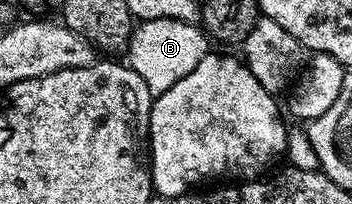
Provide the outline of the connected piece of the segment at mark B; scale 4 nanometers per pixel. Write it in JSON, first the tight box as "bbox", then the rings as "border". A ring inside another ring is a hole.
{"bbox":[127,20,211,97],"border":[[[142,20],[132,29],[132,36],[127,47],[127,63],[129,67],[147,82],[147,90],[151,90],[153,97],[159,97],[179,78],[187,78],[195,66],[210,51],[211,44],[206,35],[194,24],[185,21],[168,20]]]}

